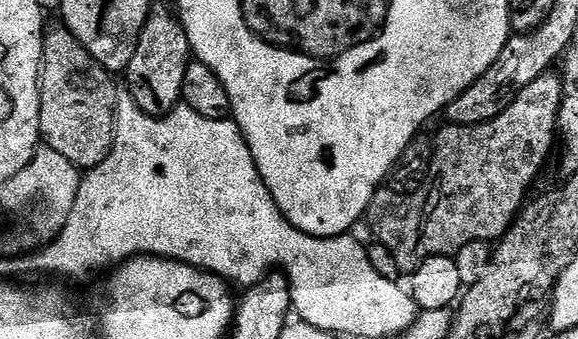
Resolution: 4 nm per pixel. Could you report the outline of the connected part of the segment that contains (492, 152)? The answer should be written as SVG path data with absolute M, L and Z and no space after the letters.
M554 71L540 75L540 79L528 83L494 121L483 125L443 124L438 137L433 138L434 157L429 176L419 191L413 195L391 196L391 201L382 191L374 196L366 209L365 220L370 221L371 231L378 236L375 237L377 244L388 247L388 251L396 255L399 270L413 271L429 257L453 257L460 247L468 247L468 243L497 242L510 230L531 196L530 184L541 175L550 152L553 149L555 152L558 116L562 110L562 82Z

